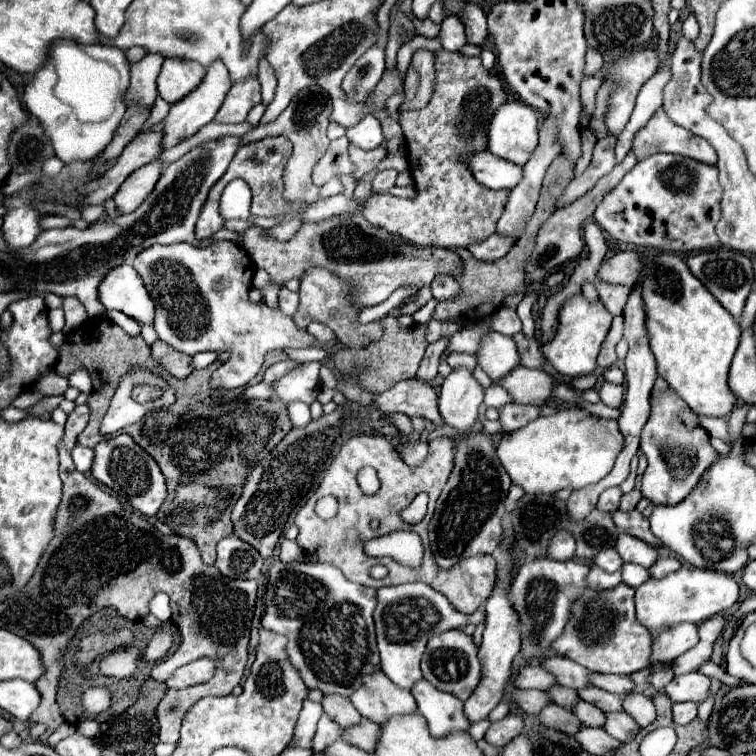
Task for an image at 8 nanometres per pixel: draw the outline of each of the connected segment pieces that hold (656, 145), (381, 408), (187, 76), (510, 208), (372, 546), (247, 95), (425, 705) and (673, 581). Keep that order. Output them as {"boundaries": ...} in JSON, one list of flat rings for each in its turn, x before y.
{"boundaries":[[[659,108,653,114,653,118,647,122,647,126,637,132,633,140,633,152,637,160,645,160,651,154,659,154,659,152,669,152,669,154,689,156,705,164,717,162,717,154,713,146,705,138,695,136,693,132,671,122,663,108]],[[397,382,389,392,379,394,371,408,381,414,403,412,407,416,421,416,437,426,443,424,437,410,437,392,425,382]],[[165,58,161,74,157,78,157,90,159,96,173,104,181,100,185,94,189,94,203,78,205,68,199,66,199,62,183,60,183,58]],[[547,120,541,130,539,130,539,146,537,150,533,152,533,156,529,158,529,162,523,166,523,180,511,190,511,196,509,196,509,202,505,206,505,212,497,224,497,232,501,234,509,234,509,236,515,236,519,238,521,236,521,230,525,228,525,222,531,218,533,210,535,210,535,204,537,204,537,198,539,198,539,190,541,190,541,182,543,182,543,176,545,176,545,170,547,166,551,164,551,160,561,152,559,148,559,142,555,140,555,126,551,120]],[[397,530,385,536,377,536,365,542,365,552,373,552,375,556,393,556,401,564,423,564,421,538,411,530]],[[249,76,231,86,223,106,215,114,219,124,241,124,245,122,249,110,261,102,261,86,257,76]],[[419,680,413,684,411,694,417,702,417,710,425,716,429,732,433,736,445,736,453,730,467,730,469,720,463,714,463,702,449,692,433,688,429,682]],[[679,568,667,574,661,580,649,578,645,584,637,588,635,606,637,606,637,620,649,628,651,634,663,632,677,622,693,622,699,624,715,614,731,610,739,600,739,584,729,576,713,570,701,568]]]}

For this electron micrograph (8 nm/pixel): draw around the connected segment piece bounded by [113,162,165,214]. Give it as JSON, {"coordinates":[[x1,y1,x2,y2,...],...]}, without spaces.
{"coordinates":[[149,162,145,166,141,166,137,172,133,172,119,188,119,192,115,194,115,204,119,214,131,214,143,200,145,196,151,194,151,190,155,188,155,184,159,182,161,174,163,174,165,166,159,162]]}

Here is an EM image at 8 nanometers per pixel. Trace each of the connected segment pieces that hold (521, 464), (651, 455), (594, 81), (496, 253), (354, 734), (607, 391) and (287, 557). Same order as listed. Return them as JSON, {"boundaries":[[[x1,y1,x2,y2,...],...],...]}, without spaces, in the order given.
{"boundaries":[[[569,408,553,416,541,416,513,434,505,434,497,446,497,458,513,484,519,484,525,492,555,494,567,486,577,490,605,478,621,446,623,438,615,420,595,418,583,414,581,408]],[[673,390,651,398,651,416,641,432,641,452,649,462,641,492,655,506,683,502,697,488,701,476,719,460,719,454,709,444,709,434,699,426,697,414]],[[591,76,591,78,583,78,581,82,581,106,583,106,583,114,587,118,593,118,593,112,595,112,595,98,597,98,597,90,599,86,603,84,601,78,597,76]],[[495,233,479,244,472,244,468,250,479,260,494,261,505,256,512,246,511,238]],[[363,718,359,724,343,728,341,738,365,752,373,752,373,746,377,744,377,730,379,726,367,718]],[[603,382,601,390,599,390,599,396,601,396,603,404,607,404,611,408,621,408,621,404,625,400,625,390,623,390,623,386]],[[285,540,285,542,281,542,281,546,279,546,279,560,281,562,295,562,297,560,297,556,299,556,299,546,297,546,297,542,289,542,289,540]]]}

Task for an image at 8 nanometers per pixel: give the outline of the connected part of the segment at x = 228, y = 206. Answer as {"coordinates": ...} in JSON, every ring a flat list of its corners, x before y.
{"coordinates":[[235,179,231,181,223,191,220,199,220,214,227,221,232,219,243,219,254,221,254,224,263,228,271,228,275,224,279,224,283,220,281,218,275,218,275,220,269,220,269,218,253,217,250,213,251,207,251,191,247,183,242,179]]}

